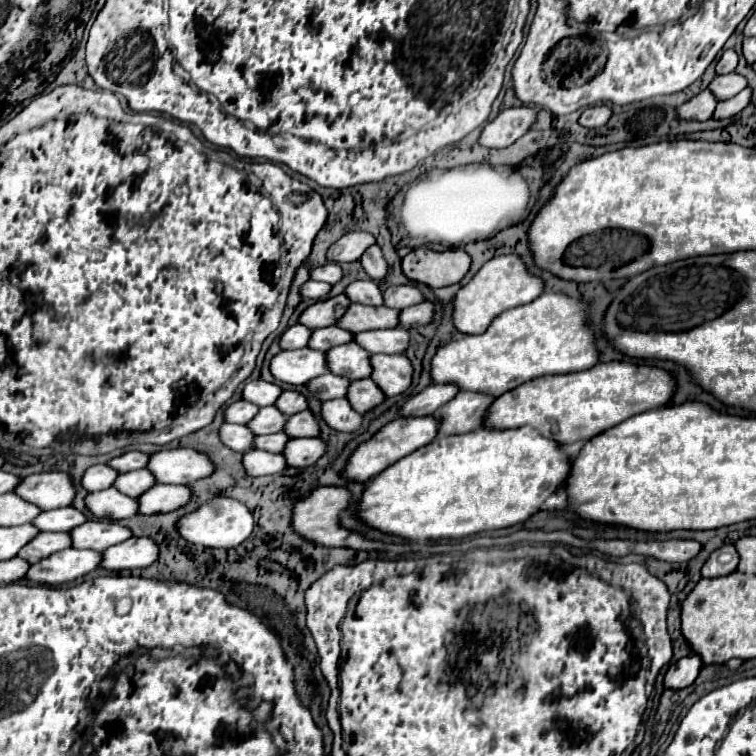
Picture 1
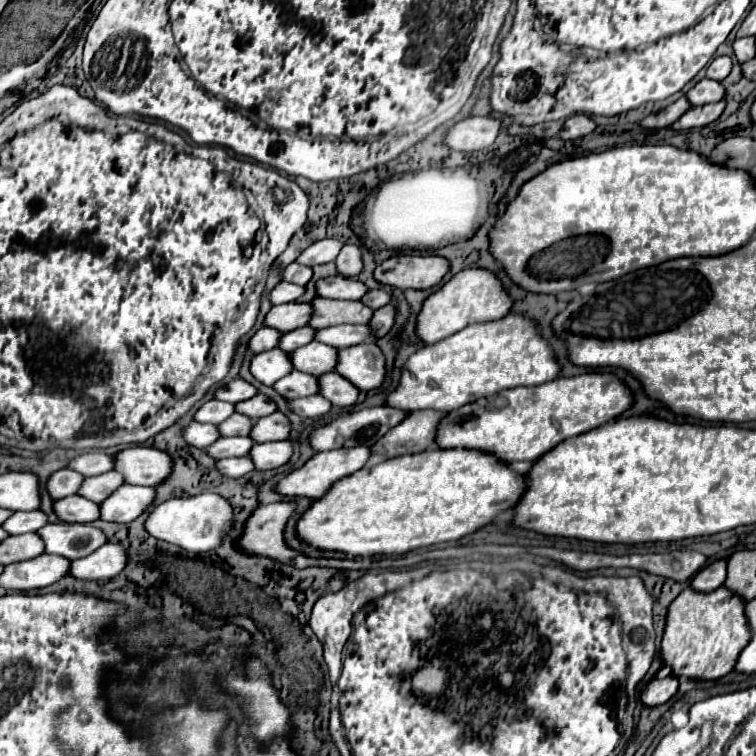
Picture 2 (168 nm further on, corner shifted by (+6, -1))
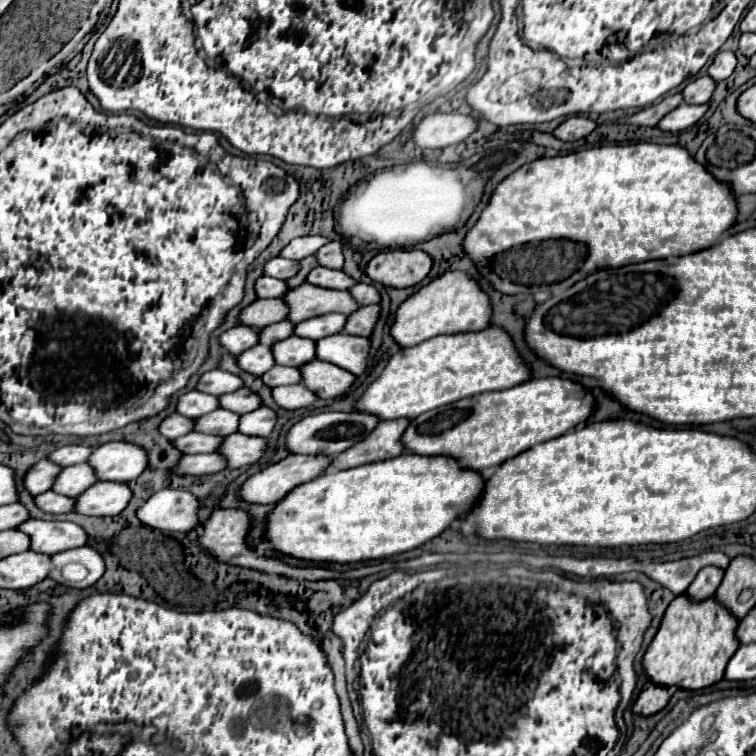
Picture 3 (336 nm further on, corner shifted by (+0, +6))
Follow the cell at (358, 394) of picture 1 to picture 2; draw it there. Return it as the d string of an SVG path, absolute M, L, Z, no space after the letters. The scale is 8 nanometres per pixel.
M337 372L321 374L317 382L321 382L321 396L337 408L351 408L359 396L359 390Z

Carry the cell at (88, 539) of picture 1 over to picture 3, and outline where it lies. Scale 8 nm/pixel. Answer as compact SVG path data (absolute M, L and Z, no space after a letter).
M29 519L19 527L21 531L27 531L31 535L31 549L39 553L61 553L67 549L83 547L87 545L87 533L77 523L69 521L39 521Z

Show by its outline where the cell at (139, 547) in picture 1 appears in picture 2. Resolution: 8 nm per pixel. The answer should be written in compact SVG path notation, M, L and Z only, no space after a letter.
M105 544L93 554L73 560L69 576L77 580L109 580L117 576L127 564L127 550L119 544Z

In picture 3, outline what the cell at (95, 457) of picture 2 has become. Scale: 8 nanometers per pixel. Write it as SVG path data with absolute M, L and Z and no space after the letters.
M83 443L65 445L65 447L57 449L57 451L53 451L49 455L49 459L53 463L59 463L61 467L69 467L69 465L75 465L75 463L87 463L89 457L93 455L93 451L95 451L95 447L89 447L89 445L83 445Z

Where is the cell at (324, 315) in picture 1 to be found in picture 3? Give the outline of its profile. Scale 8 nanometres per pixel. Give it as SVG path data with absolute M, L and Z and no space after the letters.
M257 299L241 313L241 325L263 329L267 325L285 321L289 315L289 305L283 299Z

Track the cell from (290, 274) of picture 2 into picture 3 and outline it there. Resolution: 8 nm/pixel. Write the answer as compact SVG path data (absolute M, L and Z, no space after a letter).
M275 257L265 265L265 275L269 277L277 277L277 279L291 279L293 275L297 275L301 269L299 261L291 261L291 259L283 259L283 257Z

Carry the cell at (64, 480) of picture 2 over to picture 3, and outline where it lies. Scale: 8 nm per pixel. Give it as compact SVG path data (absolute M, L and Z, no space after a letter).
M43 459L39 461L25 477L25 487L31 491L31 495L39 495L39 493L45 493L45 491L51 491L53 489L53 483L55 483L55 477L63 471L61 465L49 461L49 459Z

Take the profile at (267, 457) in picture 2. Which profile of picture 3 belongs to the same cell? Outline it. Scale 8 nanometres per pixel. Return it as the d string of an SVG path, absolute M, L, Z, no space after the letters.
M235 433L235 435L229 435L225 437L227 443L223 443L223 451L219 451L221 455L227 455L227 465L229 469L239 469L239 467L245 467L245 465L255 465L267 451L267 441L263 437L249 437L249 435L243 435L243 433Z

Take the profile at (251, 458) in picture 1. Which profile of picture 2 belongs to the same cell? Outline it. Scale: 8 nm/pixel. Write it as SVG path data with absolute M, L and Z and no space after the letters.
M245 456L245 458L225 458L225 460L217 460L215 468L229 478L241 478L249 472L253 472L253 462Z

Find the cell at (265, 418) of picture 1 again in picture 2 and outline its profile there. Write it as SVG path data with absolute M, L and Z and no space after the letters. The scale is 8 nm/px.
M231 414L225 422L221 422L217 426L217 430L221 430L221 436L223 438L225 436L241 436L241 434L249 436L251 426L253 426L253 420L251 418L243 416L243 414Z

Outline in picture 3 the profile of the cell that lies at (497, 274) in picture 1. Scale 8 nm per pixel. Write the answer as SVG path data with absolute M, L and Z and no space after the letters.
M449 271L433 279L431 283L423 285L397 309L391 335L401 347L411 347L443 333L479 331L491 323L491 315L493 315L491 299L479 287L479 283L465 271Z

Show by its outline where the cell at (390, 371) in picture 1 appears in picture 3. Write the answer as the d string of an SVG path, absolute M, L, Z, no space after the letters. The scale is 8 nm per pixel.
M339 333L339 335L331 335L327 339L319 339L317 351L319 351L321 361L333 363L353 375L361 375L367 369L371 339Z

